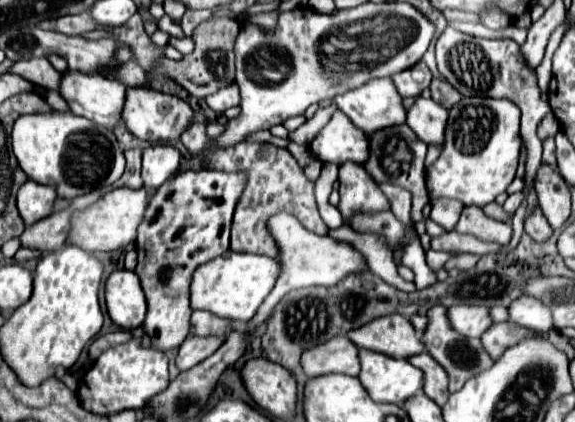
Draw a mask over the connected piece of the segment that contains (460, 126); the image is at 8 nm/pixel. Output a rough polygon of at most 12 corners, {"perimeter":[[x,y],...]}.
{"perimeter":[[462,97],[430,199],[492,203],[516,177],[520,109]]}

